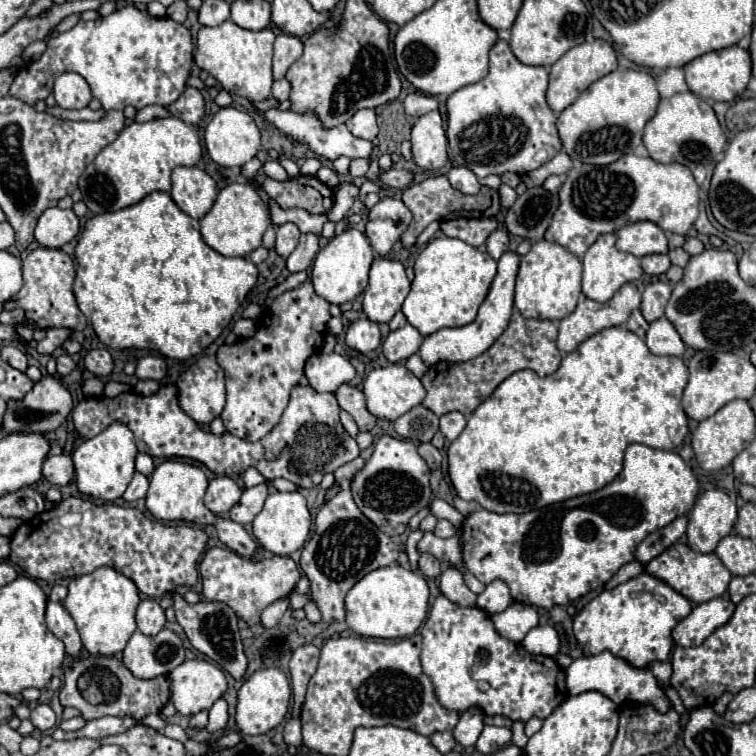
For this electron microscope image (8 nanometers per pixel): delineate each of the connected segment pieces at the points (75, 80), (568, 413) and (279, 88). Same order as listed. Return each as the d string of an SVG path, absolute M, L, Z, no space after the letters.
M62 73L54 83L54 97L62 109L84 109L92 101L92 91L78 73Z
M624 325L602 329L600 333L592 335L584 343L580 343L572 353L564 355L564 359L562 359L562 363L560 363L556 373L552 373L548 377L538 377L530 369L516 371L508 379L504 379L496 387L496 391L484 403L480 403L480 407L468 417L468 425L464 427L464 431L450 443L450 449L448 449L448 471L450 471L452 485L454 485L456 493L462 499L478 501L484 509L496 511L496 513L534 511L534 509L542 509L542 507L552 505L552 503L560 503L560 501L566 501L566 499L578 497L578 495L586 495L586 493L598 491L598 489L606 487L608 483L612 483L618 477L618 473L622 471L624 451L626 451L628 445L642 443L642 445L650 445L654 449L678 449L684 443L684 437L688 433L688 417L686 417L680 401L682 401L682 393L684 393L686 383L688 383L688 369L686 369L686 365L682 363L680 357L658 357L658 355L652 355L648 351L644 339L640 339L636 333L628 331Z
M278 79L278 81L274 81L272 97L276 97L278 101L284 101L284 99L288 99L288 95L290 95L290 83L288 83L288 79Z

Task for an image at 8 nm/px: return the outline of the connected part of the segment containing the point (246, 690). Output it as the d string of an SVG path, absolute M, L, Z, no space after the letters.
M278 667L258 669L250 679L244 681L244 685L238 691L238 705L236 705L236 723L240 727L240 733L244 735L262 735L282 723L282 719L288 713L290 705L290 683L284 671Z

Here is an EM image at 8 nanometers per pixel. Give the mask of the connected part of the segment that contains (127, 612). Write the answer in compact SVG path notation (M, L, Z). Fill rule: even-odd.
M98 567L96 571L74 577L68 585L64 607L72 615L84 647L90 655L118 655L124 651L128 639L136 631L136 609L140 603L138 587L132 579L114 567Z

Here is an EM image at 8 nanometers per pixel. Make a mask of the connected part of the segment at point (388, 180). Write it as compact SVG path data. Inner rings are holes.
M388 169L384 173L380 173L380 183L386 185L386 187L392 187L392 189L406 189L410 187L414 181L414 175L406 169Z

